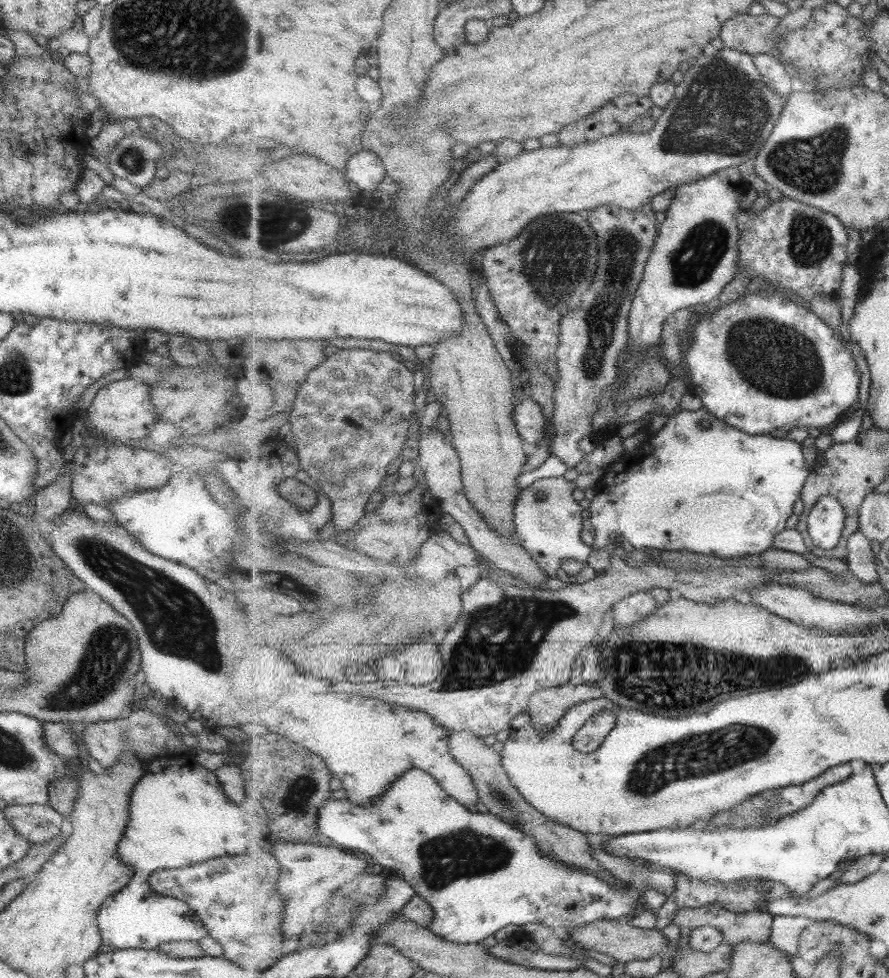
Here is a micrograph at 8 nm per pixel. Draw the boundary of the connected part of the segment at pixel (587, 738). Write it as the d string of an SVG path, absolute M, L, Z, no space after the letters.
M602 711L592 716L574 735L574 747L585 754L595 752L615 728L613 711Z

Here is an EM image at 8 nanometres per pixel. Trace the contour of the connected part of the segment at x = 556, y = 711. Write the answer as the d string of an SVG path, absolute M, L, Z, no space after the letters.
M584 682L580 685L569 683L559 688L545 688L530 698L528 713L538 730L552 730L573 706L603 697L604 692L599 686L592 687Z

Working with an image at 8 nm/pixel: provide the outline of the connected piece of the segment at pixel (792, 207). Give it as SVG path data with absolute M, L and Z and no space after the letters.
M783 196L782 199L771 202L760 213L753 214L749 209L743 209L737 219L742 233L738 242L738 266L742 271L747 271L747 278L764 280L768 284L765 288L791 290L793 297L796 296L795 300L803 304L811 302L818 294L836 297L843 282L843 266L848 257L847 242L851 237L850 230L840 218Z

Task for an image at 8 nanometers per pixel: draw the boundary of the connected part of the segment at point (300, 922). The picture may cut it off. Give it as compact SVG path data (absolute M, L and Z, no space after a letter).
M271 840L269 852L277 856L283 868L279 878L279 890L287 904L283 922L283 932L287 938L301 938L305 926L313 920L313 912L319 906L331 902L338 888L347 882L357 880L356 876L365 872L371 863L365 856L332 847L329 842L315 845L301 841Z

